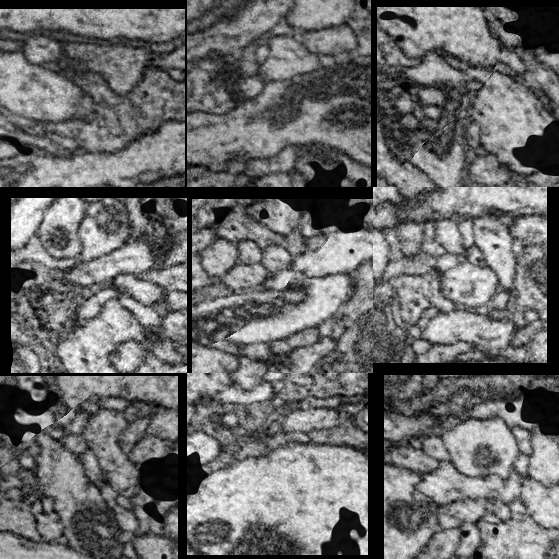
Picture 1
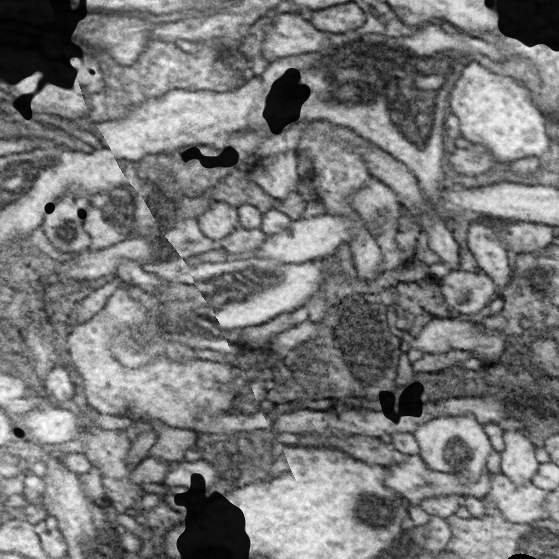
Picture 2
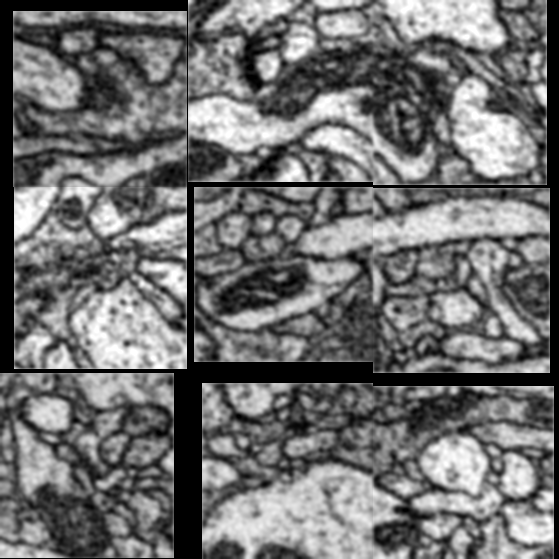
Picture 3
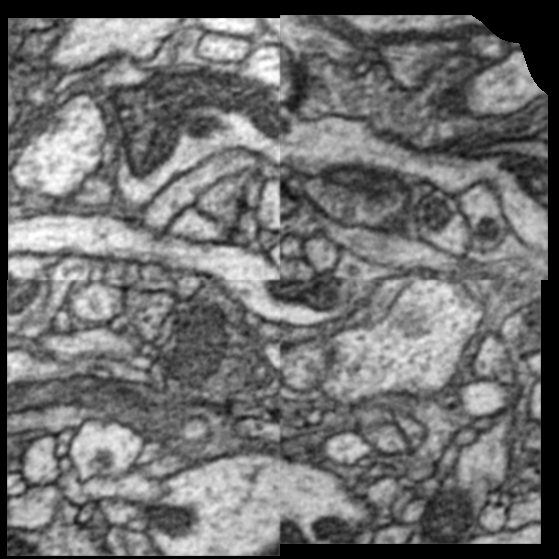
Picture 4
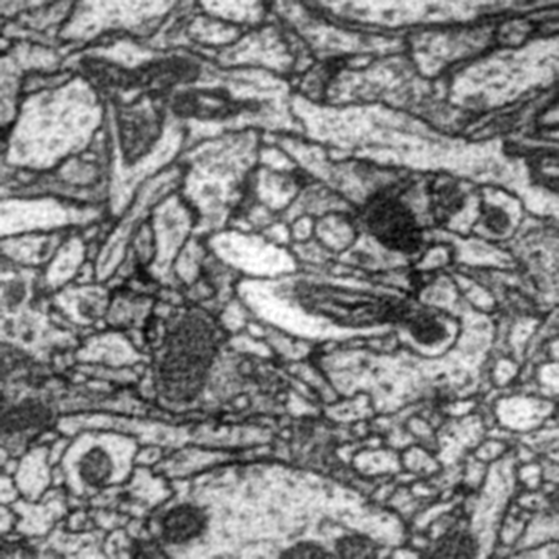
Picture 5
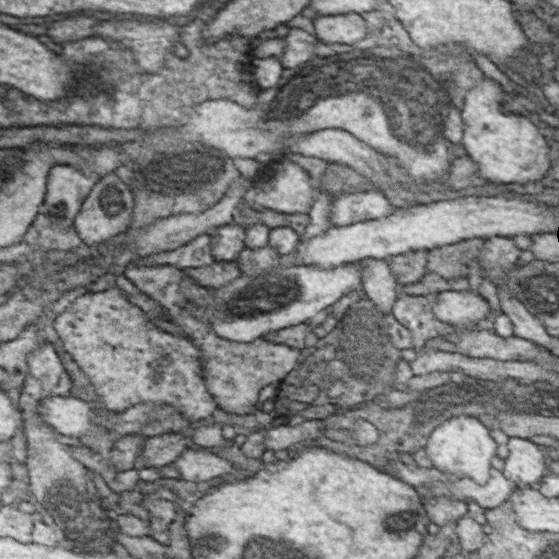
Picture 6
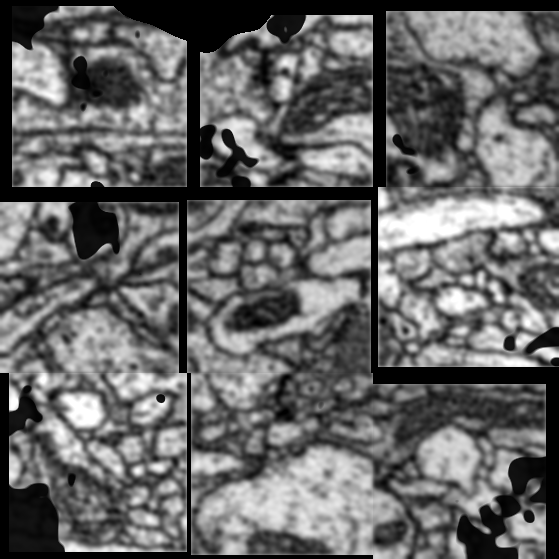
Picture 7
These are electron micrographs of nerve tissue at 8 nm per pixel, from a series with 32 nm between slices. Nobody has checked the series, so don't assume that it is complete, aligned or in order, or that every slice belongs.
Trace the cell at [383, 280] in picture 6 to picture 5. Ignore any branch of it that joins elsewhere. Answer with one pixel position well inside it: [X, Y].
[214, 173]

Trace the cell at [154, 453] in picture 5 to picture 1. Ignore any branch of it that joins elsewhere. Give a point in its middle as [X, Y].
[434, 447]

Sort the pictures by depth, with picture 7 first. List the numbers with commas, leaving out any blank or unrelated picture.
7, 6, 3, 4, 1, 2, 5

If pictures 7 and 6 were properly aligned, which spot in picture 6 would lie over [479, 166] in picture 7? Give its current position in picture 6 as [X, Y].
[466, 155]

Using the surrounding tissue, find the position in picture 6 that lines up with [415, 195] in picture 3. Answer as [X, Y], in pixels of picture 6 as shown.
[424, 194]

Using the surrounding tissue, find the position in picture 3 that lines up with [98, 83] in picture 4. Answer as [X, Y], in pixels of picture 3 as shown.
[454, 63]

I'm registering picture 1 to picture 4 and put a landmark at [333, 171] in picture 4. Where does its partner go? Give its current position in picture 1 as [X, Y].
[200, 166]

